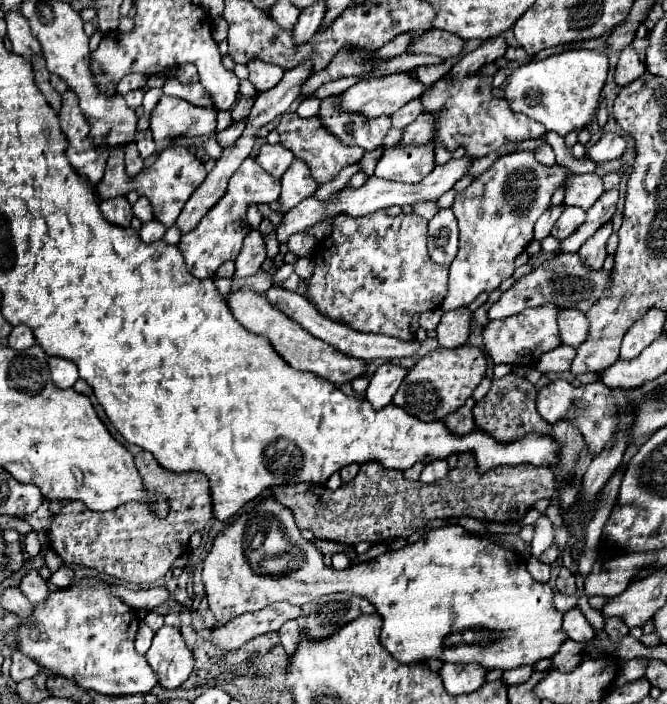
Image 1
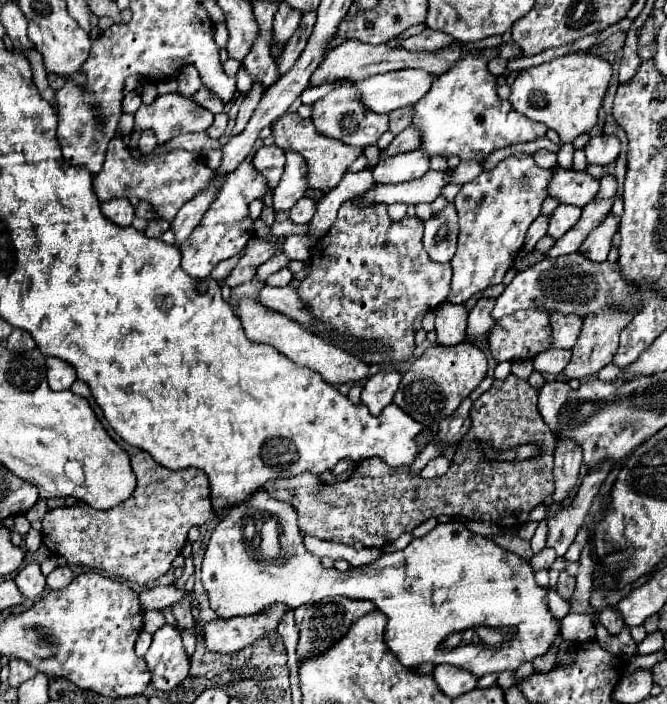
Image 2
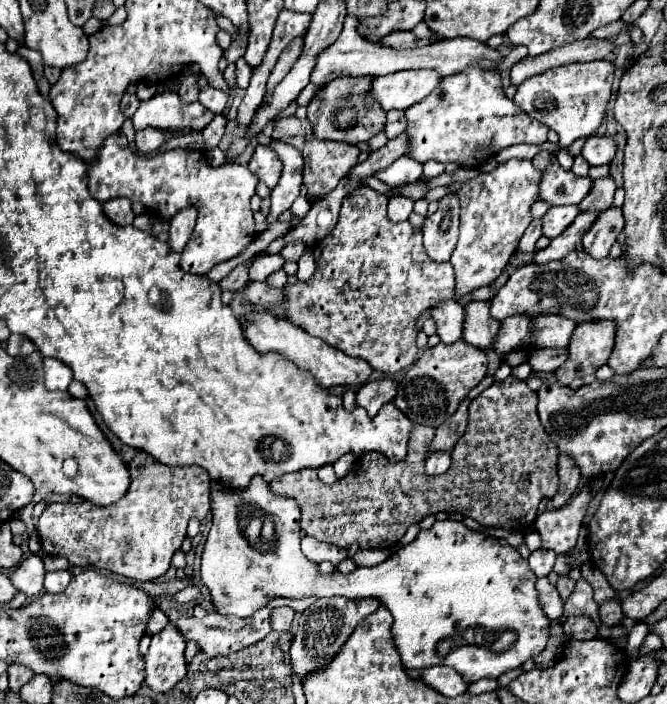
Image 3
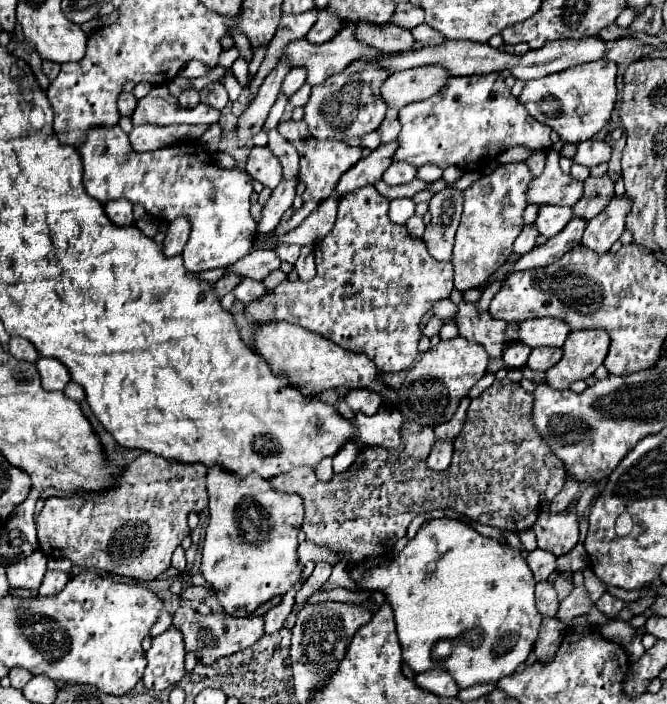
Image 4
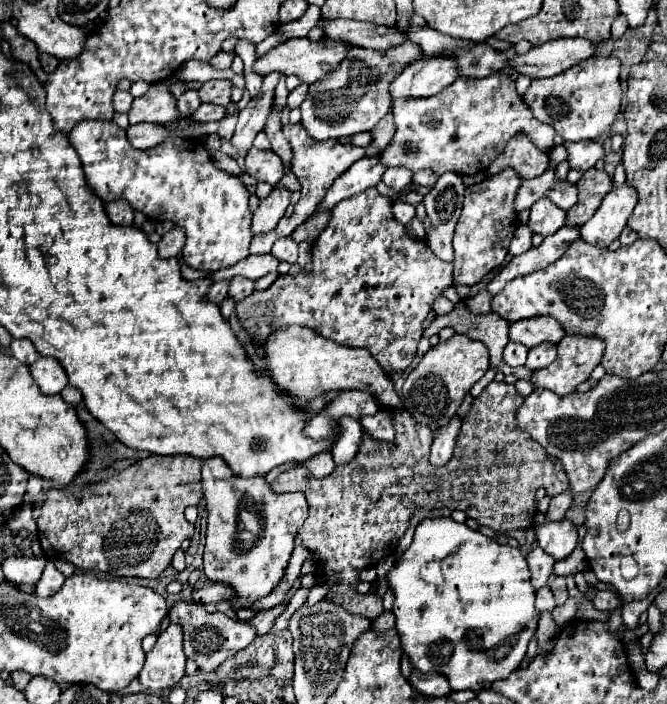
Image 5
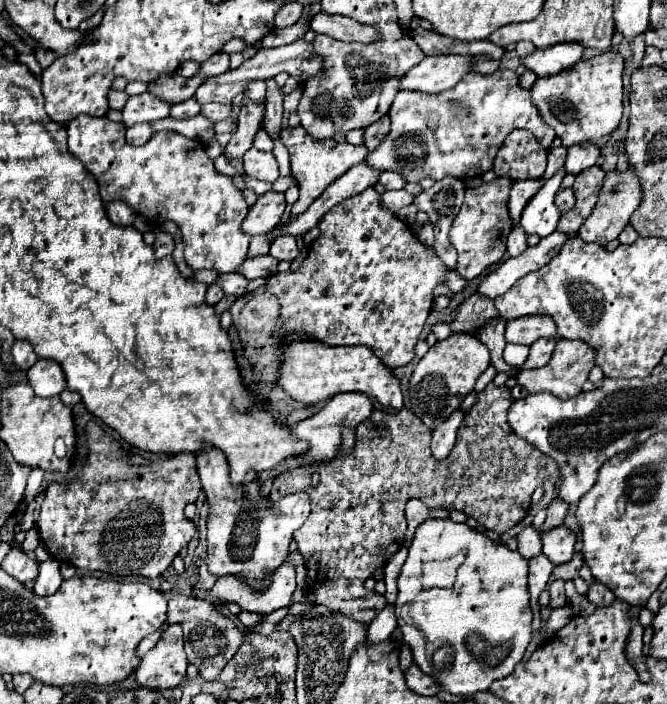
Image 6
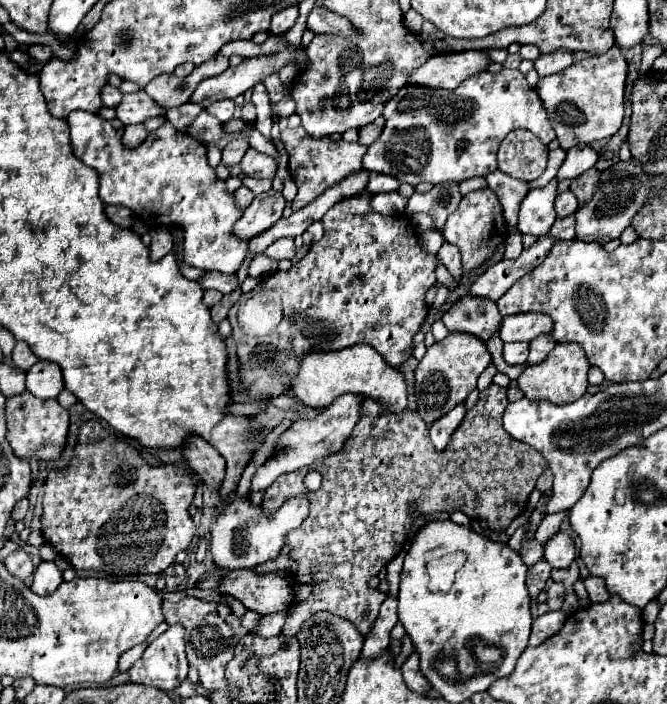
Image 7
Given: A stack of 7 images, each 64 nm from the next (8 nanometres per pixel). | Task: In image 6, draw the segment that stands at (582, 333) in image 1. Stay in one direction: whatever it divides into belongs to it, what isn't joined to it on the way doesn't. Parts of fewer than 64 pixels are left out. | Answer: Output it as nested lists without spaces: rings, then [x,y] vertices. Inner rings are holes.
[[[530,316],[530,318],[514,318],[514,322],[506,322],[506,342],[526,344],[530,346],[538,338],[556,336],[556,326],[550,316]]]

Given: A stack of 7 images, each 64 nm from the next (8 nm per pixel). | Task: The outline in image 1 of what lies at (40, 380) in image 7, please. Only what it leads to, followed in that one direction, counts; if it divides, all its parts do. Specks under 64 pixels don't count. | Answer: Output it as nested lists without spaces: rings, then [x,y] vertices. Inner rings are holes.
[[[48,358],[52,382],[58,388],[72,388],[72,384],[78,380],[78,368],[74,362],[64,358]]]

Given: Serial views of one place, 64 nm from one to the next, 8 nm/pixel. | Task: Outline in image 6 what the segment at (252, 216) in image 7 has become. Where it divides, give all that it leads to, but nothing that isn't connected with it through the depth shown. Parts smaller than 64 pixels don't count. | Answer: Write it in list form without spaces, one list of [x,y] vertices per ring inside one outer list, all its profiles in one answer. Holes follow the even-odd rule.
[[[270,190],[258,196],[256,204],[246,214],[246,222],[242,222],[242,232],[248,236],[272,232],[280,224],[284,208],[286,208],[286,200],[282,192]]]

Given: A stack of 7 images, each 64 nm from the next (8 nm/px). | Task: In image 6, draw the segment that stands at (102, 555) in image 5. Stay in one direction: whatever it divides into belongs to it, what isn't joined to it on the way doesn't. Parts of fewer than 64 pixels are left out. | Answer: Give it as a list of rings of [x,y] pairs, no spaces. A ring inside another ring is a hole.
[[[96,422],[86,424],[86,444],[88,458],[82,466],[82,472],[68,484],[52,482],[44,492],[42,512],[38,518],[38,530],[42,546],[50,552],[52,558],[68,562],[84,570],[100,570],[116,576],[160,576],[176,558],[176,554],[188,546],[196,534],[196,524],[184,516],[184,508],[190,500],[196,500],[200,494],[200,478],[196,472],[194,454],[184,452],[172,458],[156,460],[148,466],[130,464],[130,454],[124,450],[108,432],[104,432]]]

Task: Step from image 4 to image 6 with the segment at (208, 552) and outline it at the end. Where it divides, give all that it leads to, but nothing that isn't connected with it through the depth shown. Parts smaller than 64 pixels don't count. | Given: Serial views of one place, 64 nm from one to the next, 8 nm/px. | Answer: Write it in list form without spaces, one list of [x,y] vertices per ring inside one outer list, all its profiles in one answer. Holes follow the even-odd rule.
[[[208,444],[196,452],[196,466],[212,508],[208,518],[208,570],[214,576],[236,574],[254,586],[264,586],[264,578],[288,556],[288,544],[294,530],[298,530],[310,514],[308,494],[296,492],[278,502],[268,502],[266,498],[260,498],[260,486],[256,486],[256,482],[248,486],[232,486],[224,454]]]

